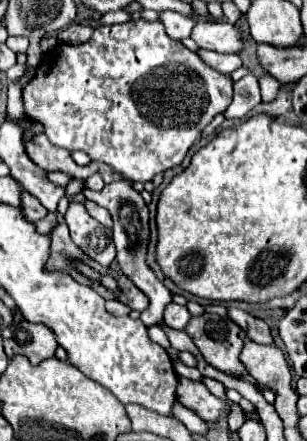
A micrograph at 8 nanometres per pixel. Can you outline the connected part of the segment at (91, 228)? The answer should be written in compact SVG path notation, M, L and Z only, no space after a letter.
M70 180L70 184L66 186L66 198L70 200L70 206L64 214L64 220L70 228L70 236L74 240L74 244L88 254L92 260L96 260L102 266L110 266L110 262L116 256L114 250L114 242L112 242L112 230L102 226L98 220L94 220L84 204L74 202L74 196L84 188L82 180Z

